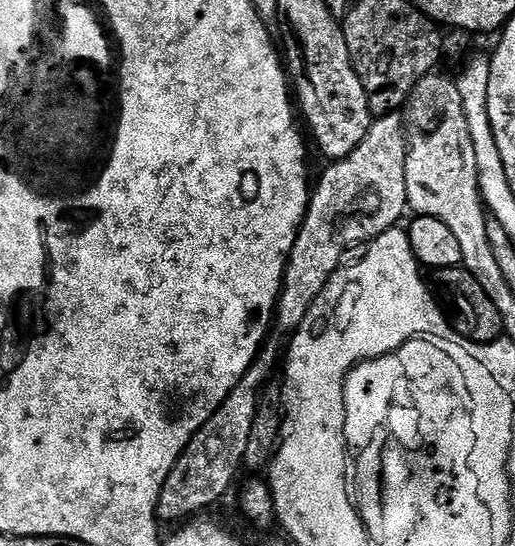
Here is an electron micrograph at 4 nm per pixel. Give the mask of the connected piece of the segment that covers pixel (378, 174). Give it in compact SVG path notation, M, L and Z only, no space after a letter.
M389 113L385 117L379 117L374 120L373 124L370 125L367 135L363 139L363 143L359 143L359 147L355 147L355 151L351 151L351 155L347 155L341 161L332 162L328 167L329 170L322 175L321 178L316 178L315 188L312 190L309 199L309 209L305 213L305 222L301 224L301 230L297 232L297 238L293 244L293 250L289 252L289 262L285 265L285 278L281 284L281 294L277 296L277 311L275 314L275 329L281 333L286 333L286 335L292 335L297 332L297 328L305 322L306 317L309 313L309 308L311 303L315 303L315 299L319 299L319 295L323 291L323 287L332 278L333 274L337 272L338 269L342 268L343 260L341 261L341 256L344 255L348 249L353 249L356 245L364 246L370 241L374 241L379 235L383 235L383 231L394 228L398 224L397 221L400 219L404 213L407 213L407 179L405 178L405 160L407 159L407 151L409 150L407 144L407 125L404 120L400 121L400 116L397 113Z

